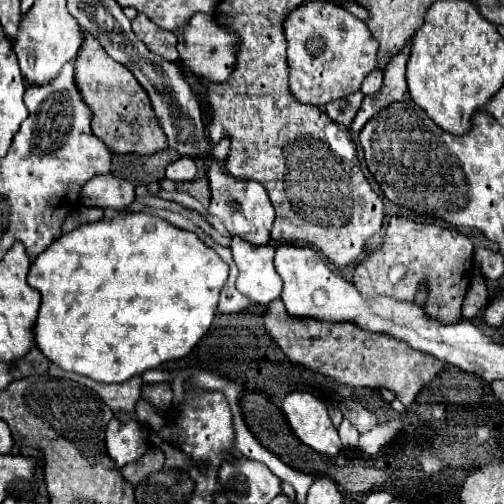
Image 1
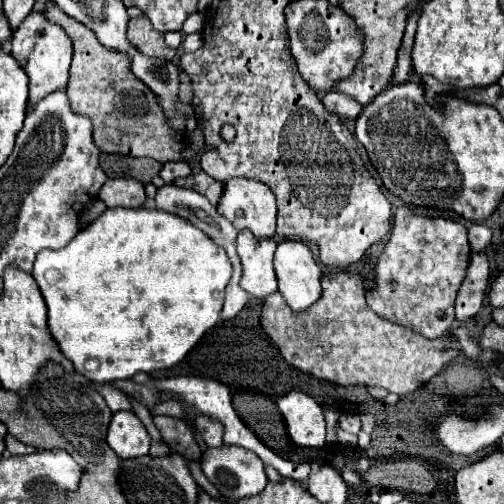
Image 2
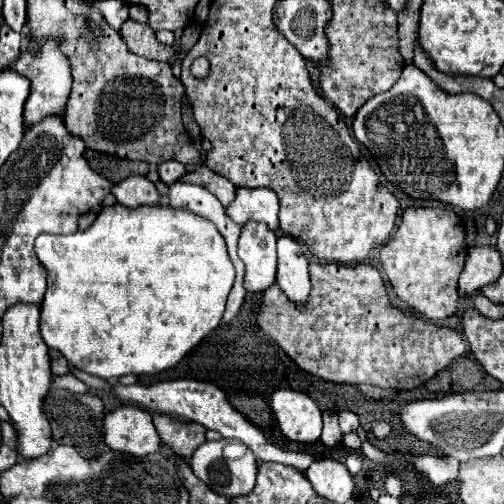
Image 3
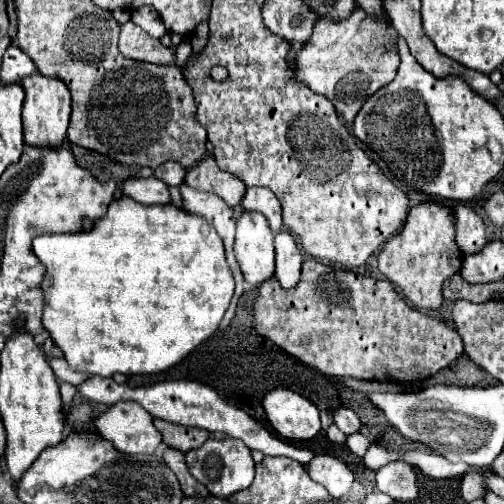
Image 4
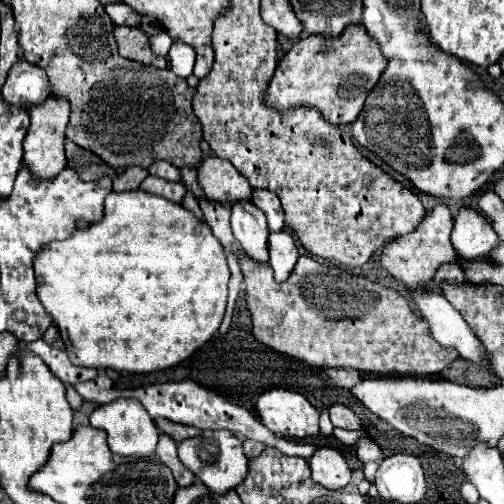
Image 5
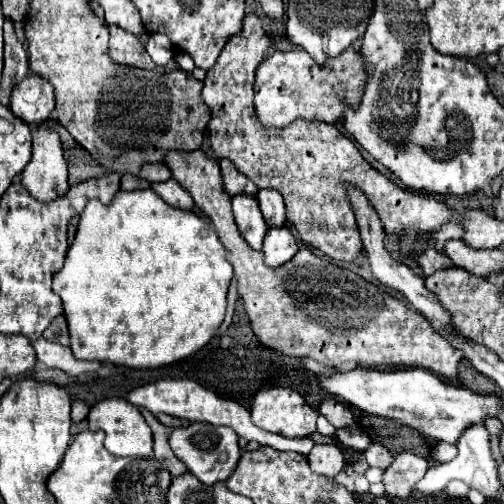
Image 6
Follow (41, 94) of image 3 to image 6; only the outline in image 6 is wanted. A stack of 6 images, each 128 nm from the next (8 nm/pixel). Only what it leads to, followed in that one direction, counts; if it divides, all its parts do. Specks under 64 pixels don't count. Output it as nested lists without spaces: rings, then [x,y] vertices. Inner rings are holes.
[[[42,124],[40,128],[36,128],[32,132],[32,160],[28,162],[28,166],[22,172],[22,184],[26,186],[26,190],[30,192],[32,198],[40,200],[40,202],[52,202],[60,196],[64,196],[68,192],[68,170],[66,170],[66,160],[62,156],[62,144],[56,132],[48,130],[46,124]]]

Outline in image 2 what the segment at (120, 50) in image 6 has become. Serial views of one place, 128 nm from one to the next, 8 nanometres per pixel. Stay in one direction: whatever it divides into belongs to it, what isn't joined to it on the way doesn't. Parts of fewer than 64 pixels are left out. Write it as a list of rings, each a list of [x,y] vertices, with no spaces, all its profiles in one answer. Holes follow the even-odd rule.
[[[138,16],[132,18],[128,22],[128,42],[140,50],[144,56],[154,56],[154,58],[162,58],[162,60],[174,60],[176,50],[164,44],[164,38],[160,32],[156,32],[152,28],[152,24],[148,22],[146,16]]]

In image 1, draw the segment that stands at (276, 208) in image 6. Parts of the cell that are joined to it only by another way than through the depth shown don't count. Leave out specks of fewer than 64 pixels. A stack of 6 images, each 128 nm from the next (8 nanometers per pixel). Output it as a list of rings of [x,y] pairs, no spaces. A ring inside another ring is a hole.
[[[214,160],[208,170],[212,200],[210,200],[210,214],[218,216],[232,236],[242,236],[252,244],[268,244],[270,242],[270,228],[274,222],[274,206],[260,182],[252,180],[236,180],[226,174],[220,174],[220,160]]]

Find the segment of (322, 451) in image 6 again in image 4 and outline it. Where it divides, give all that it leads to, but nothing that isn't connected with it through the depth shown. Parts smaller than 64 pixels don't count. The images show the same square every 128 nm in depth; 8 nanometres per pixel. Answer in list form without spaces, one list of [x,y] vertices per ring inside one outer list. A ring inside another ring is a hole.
[[[318,454],[308,464],[308,474],[314,482],[322,484],[334,498],[342,498],[348,494],[354,474],[352,470],[336,456]]]

